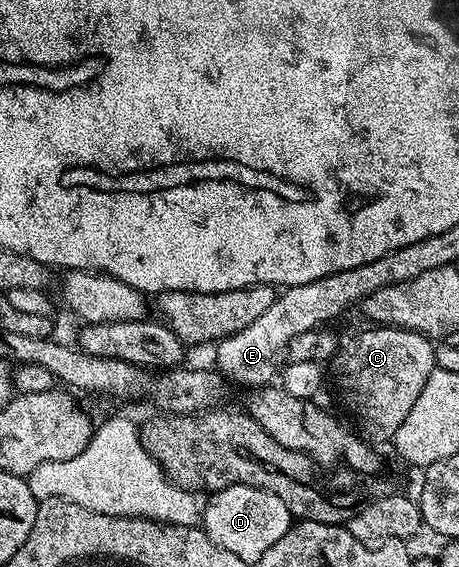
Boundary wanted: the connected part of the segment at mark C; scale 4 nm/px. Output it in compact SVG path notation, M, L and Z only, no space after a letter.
M373 325L368 329L338 350L331 368L342 397L361 422L360 434L370 444L388 444L395 437L395 429L411 413L419 393L423 393L427 377L437 367L437 348L429 336L401 325Z

